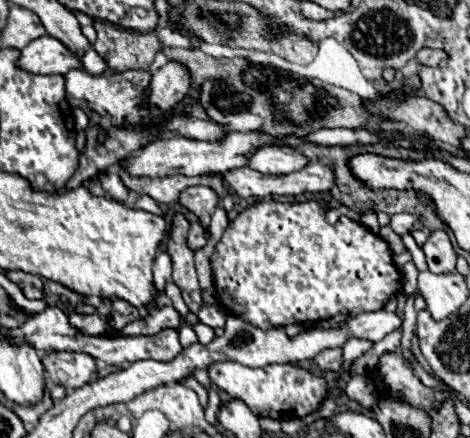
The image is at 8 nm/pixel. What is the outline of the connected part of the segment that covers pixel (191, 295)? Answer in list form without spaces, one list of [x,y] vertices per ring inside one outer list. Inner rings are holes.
[[[176,212],[172,216],[166,246],[172,258],[172,280],[182,290],[182,298],[190,308],[190,312],[198,312],[204,302],[198,284],[198,274],[194,268],[194,252],[186,244],[188,230],[190,230],[190,220],[186,218],[186,214]]]

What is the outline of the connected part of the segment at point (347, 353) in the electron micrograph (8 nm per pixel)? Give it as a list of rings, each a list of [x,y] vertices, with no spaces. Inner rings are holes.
[[[348,338],[346,344],[344,344],[344,364],[342,364],[342,370],[348,370],[350,368],[350,362],[356,358],[356,356],[362,356],[364,352],[368,352],[372,348],[374,342],[370,340],[362,340],[362,338]]]

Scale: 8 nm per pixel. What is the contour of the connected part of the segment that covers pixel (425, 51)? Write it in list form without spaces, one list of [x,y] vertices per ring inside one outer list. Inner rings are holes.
[[[422,48],[416,54],[416,62],[426,64],[426,66],[438,66],[446,58],[448,58],[448,54],[444,50],[434,50],[434,48]]]

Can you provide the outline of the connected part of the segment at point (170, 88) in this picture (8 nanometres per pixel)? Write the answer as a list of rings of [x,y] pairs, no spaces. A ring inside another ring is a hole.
[[[170,60],[152,76],[150,100],[162,112],[168,112],[172,104],[178,104],[186,98],[186,94],[190,92],[190,86],[192,86],[192,78],[188,68],[180,62]]]

